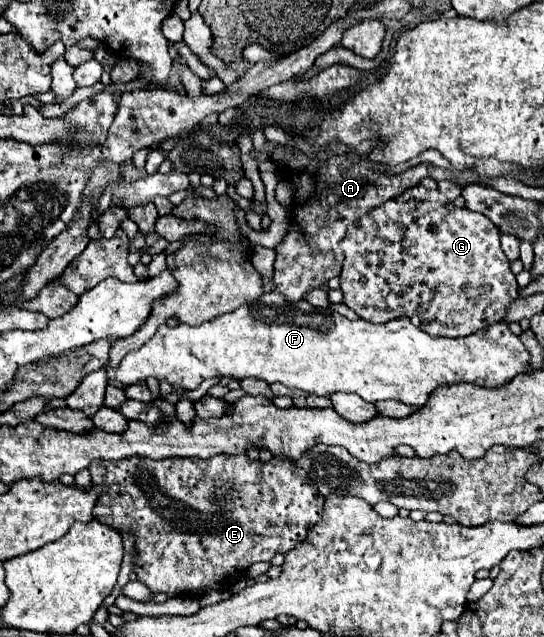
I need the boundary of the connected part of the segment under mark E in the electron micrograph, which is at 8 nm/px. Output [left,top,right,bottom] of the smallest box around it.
[90,454,324,596]

